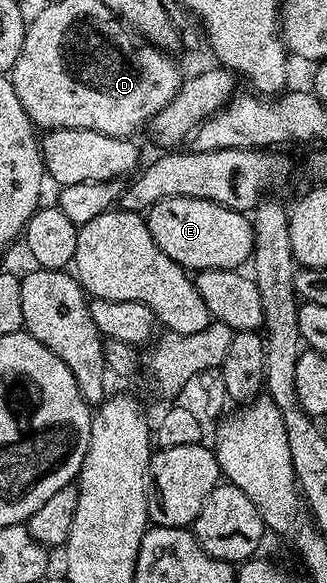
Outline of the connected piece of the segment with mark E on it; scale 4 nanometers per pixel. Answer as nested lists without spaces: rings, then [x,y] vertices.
[[[169,197],[157,201],[145,215],[149,233],[161,252],[188,272],[209,269],[233,271],[250,260],[255,249],[255,229],[244,212],[231,211],[213,201],[193,197]]]

